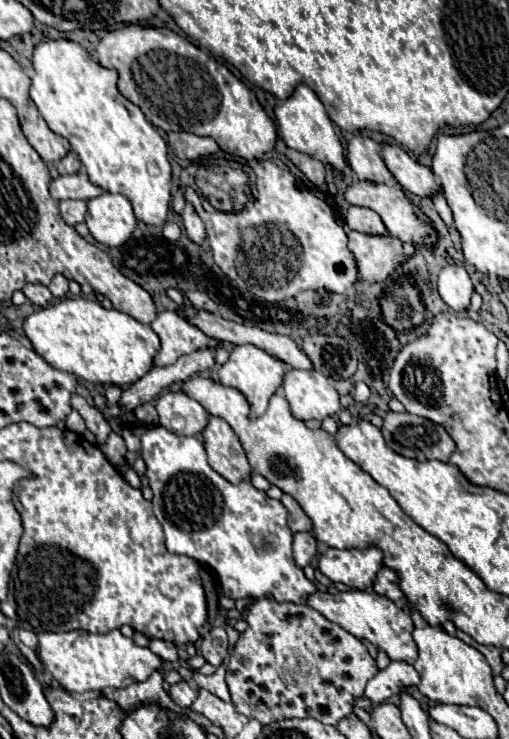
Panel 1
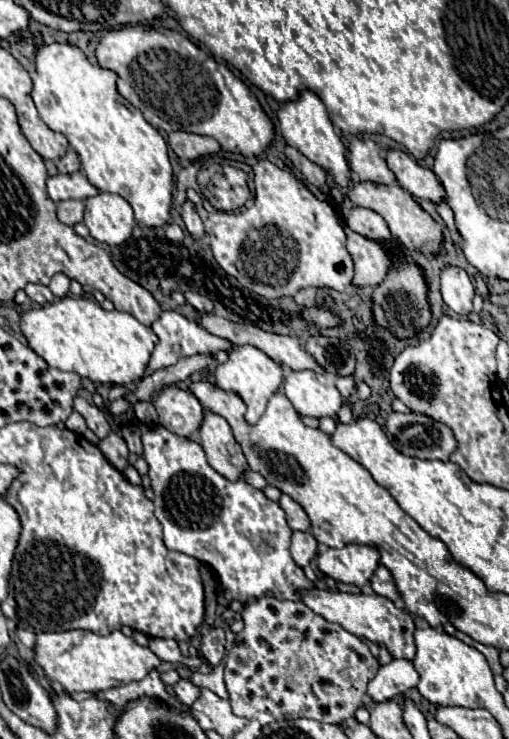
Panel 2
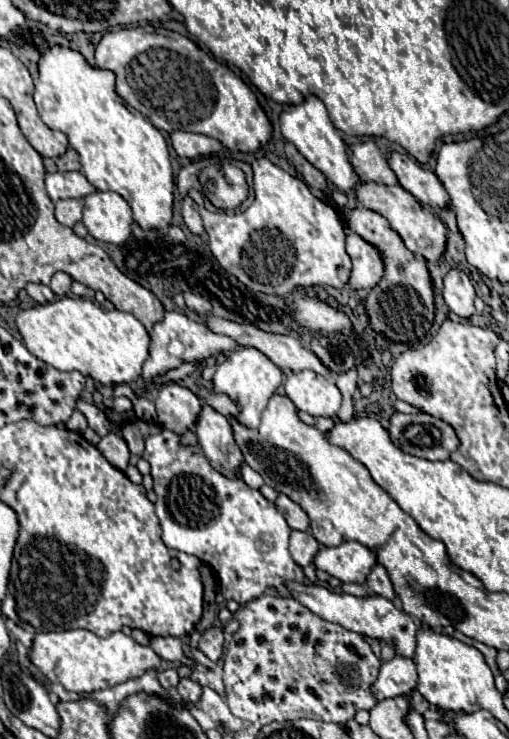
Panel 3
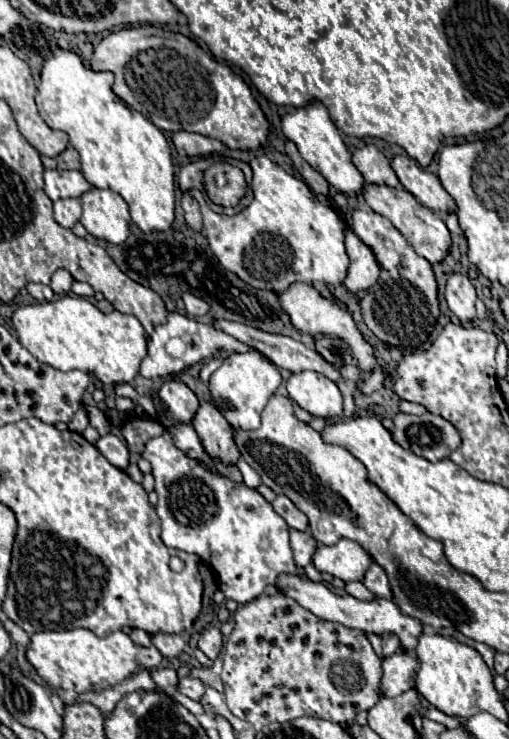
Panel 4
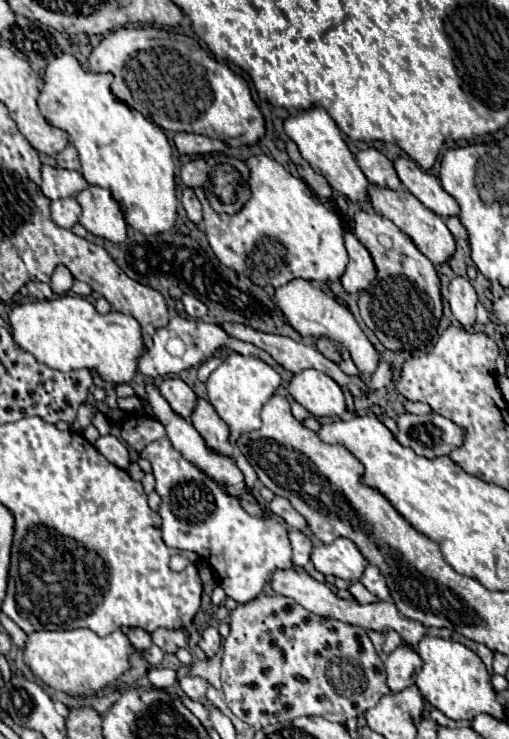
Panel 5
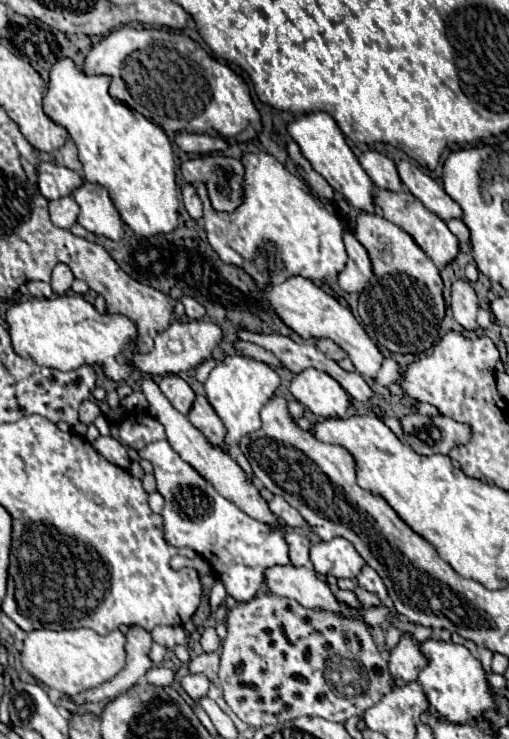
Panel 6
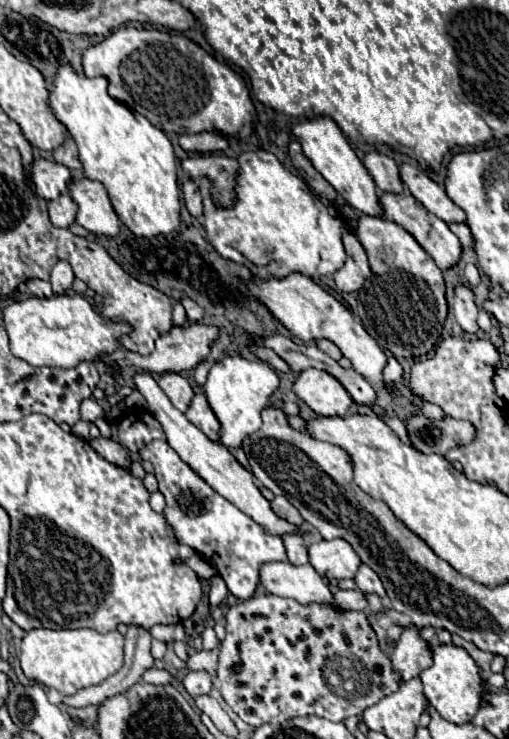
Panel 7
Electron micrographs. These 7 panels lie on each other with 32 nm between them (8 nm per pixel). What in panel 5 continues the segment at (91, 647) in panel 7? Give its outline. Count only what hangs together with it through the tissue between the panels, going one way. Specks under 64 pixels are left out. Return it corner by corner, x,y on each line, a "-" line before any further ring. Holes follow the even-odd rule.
88,628
62,630
62,632
32,632
28,634
28,642
24,648
24,662
34,670
34,674
58,692
72,694
88,694
98,692
124,676
130,668
130,656
134,648
128,636
120,630
100,638

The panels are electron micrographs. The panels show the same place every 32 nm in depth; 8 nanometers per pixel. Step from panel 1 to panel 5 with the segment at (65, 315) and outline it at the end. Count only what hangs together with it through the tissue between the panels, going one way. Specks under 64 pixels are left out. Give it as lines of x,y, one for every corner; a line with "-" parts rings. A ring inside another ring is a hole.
66,294
56,300
30,302
10,312
12,336
20,348
30,352
38,362
68,372
88,368
98,372
104,382
130,382
138,372
138,360
144,354
140,324
126,314
100,314
86,298

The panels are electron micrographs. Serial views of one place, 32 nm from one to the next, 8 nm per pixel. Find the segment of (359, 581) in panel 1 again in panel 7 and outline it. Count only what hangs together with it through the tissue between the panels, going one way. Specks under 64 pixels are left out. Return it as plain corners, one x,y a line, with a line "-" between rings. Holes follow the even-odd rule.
320,540
310,544
310,564
316,568
320,576
326,578
354,578
362,560
356,556
354,548
342,540

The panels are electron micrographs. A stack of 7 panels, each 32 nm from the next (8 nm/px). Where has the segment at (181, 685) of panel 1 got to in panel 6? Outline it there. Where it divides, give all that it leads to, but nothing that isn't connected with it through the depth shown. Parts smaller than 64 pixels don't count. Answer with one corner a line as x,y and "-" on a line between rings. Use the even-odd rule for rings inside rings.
188,674
188,676
184,676
182,678
182,688
186,690
186,694
192,698
192,700
200,700
200,698
204,698
206,696
206,692
208,692
208,688
210,688
210,680
206,678
206,676
202,676
202,674

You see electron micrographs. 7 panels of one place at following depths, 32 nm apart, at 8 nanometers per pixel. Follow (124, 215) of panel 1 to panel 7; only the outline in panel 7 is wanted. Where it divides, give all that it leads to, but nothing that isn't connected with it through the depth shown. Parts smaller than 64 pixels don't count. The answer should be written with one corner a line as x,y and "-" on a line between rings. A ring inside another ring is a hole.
78,178
70,186
70,196
78,204
76,222
94,234
118,236
120,234
120,218
112,208
106,188
100,182

